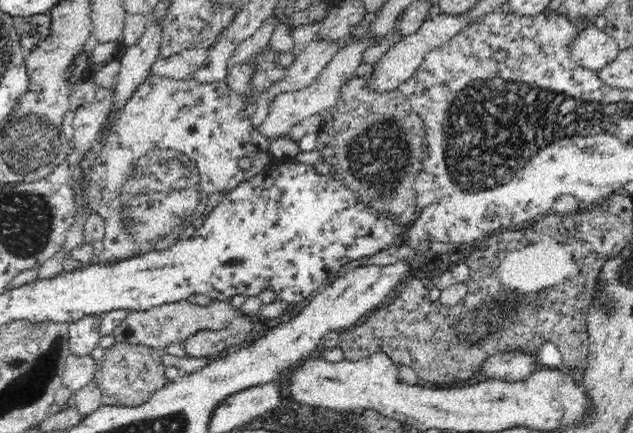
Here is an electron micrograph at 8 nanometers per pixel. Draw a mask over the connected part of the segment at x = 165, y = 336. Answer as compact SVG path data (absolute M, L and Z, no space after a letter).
M258 295L246 297L239 308L234 307L229 301L213 301L208 306L200 306L184 299L175 303L153 306L145 311L131 311L114 327L111 334L116 343L128 342L157 350L158 348L166 348L172 342L182 344L190 335L199 330L223 329L238 317L240 312L244 315L258 314L262 304L263 302Z

